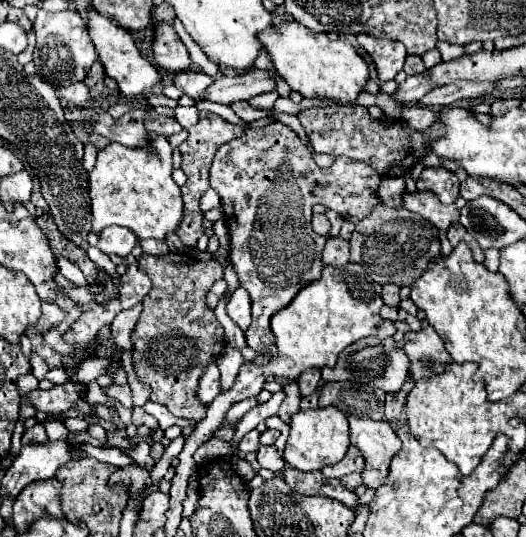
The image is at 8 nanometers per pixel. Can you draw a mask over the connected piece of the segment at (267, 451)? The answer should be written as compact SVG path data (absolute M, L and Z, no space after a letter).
M274 445L260 447L260 449L258 449L258 463L260 463L260 467L270 469L270 471L274 471L274 473L284 469L284 461L282 461L282 457L276 453L276 447L274 447Z

